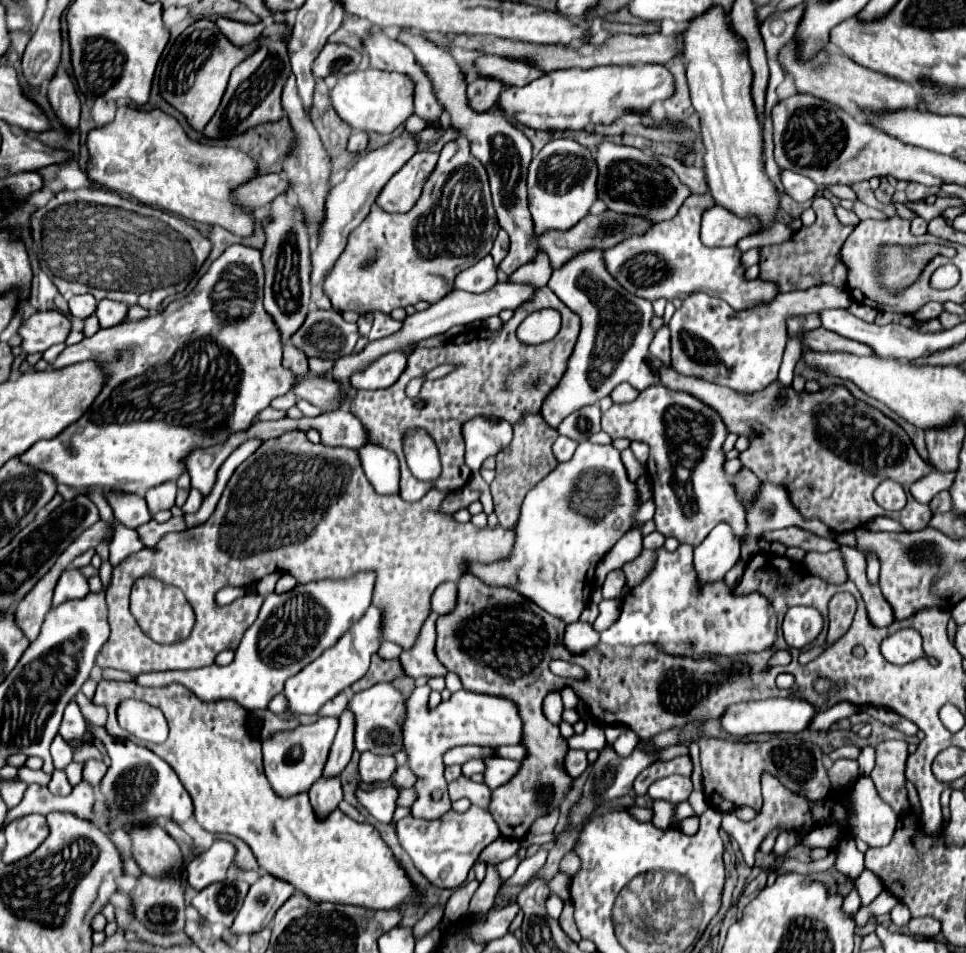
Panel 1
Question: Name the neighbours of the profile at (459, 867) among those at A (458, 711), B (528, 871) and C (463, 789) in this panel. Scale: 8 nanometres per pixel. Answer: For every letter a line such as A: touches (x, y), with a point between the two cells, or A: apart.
A: touches (430, 819)
B: apart
C: touches (479, 806)

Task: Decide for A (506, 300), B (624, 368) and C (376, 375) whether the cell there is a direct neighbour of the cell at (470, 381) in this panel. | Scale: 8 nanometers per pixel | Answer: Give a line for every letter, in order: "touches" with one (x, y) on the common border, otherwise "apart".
A: touches (527, 302)
B: touches (572, 348)
C: touches (391, 385)

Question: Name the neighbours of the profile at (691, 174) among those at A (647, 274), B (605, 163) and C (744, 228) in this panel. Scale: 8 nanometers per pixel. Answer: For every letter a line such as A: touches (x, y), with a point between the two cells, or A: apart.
A: touches (700, 193)
B: touches (680, 178)
C: apart

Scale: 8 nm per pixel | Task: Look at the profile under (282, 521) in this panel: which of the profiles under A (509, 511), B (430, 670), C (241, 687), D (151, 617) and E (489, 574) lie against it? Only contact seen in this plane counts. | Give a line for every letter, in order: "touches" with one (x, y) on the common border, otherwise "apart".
A: touches (504, 527)
B: touches (418, 634)
C: touches (347, 577)
D: touches (138, 624)
E: touches (495, 557)

